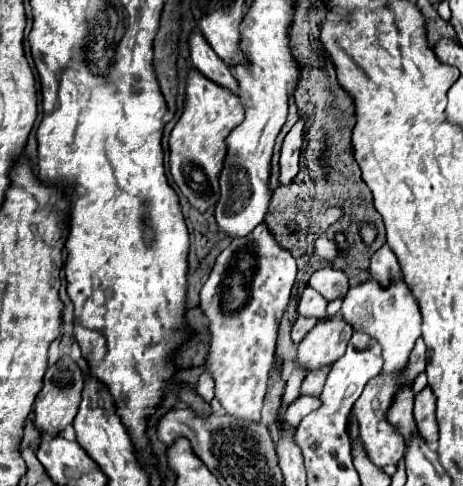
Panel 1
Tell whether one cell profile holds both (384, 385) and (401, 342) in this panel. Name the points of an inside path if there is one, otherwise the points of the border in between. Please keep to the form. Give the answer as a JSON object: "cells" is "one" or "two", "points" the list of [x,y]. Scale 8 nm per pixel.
{"cells":"two","points":[[382,373],[386,375],[393,375],[394,373],[404,371],[406,365],[408,364],[410,353],[413,351],[416,341],[421,338]]}

